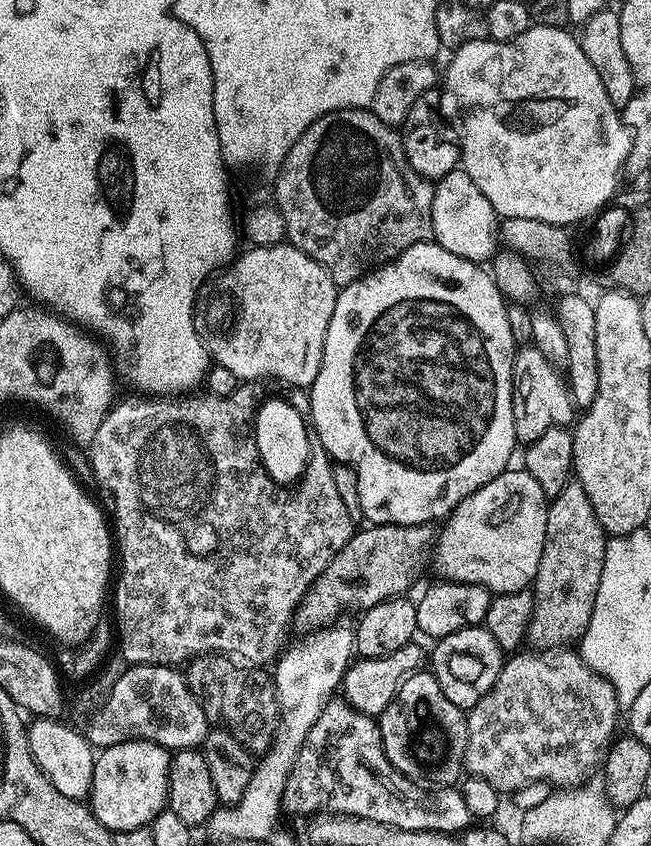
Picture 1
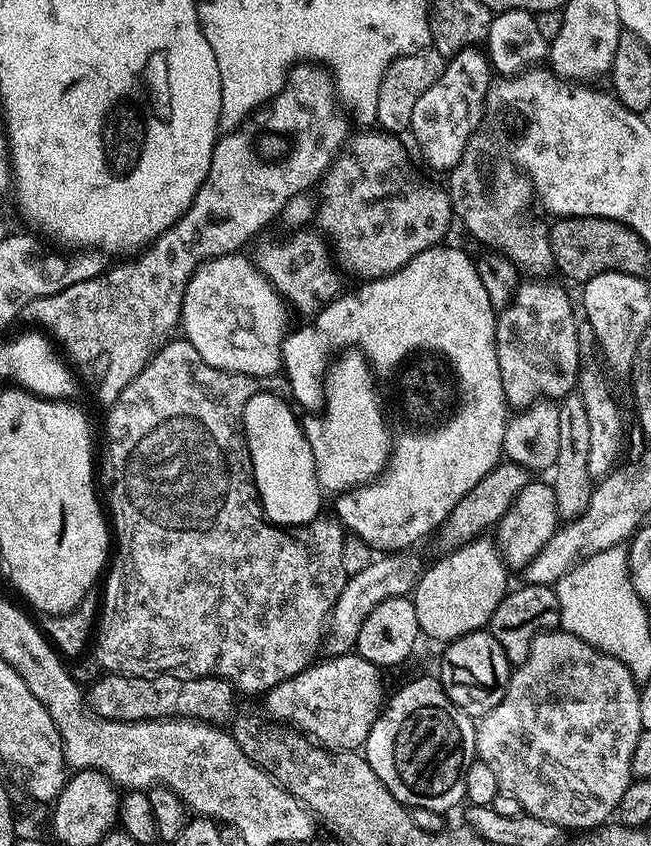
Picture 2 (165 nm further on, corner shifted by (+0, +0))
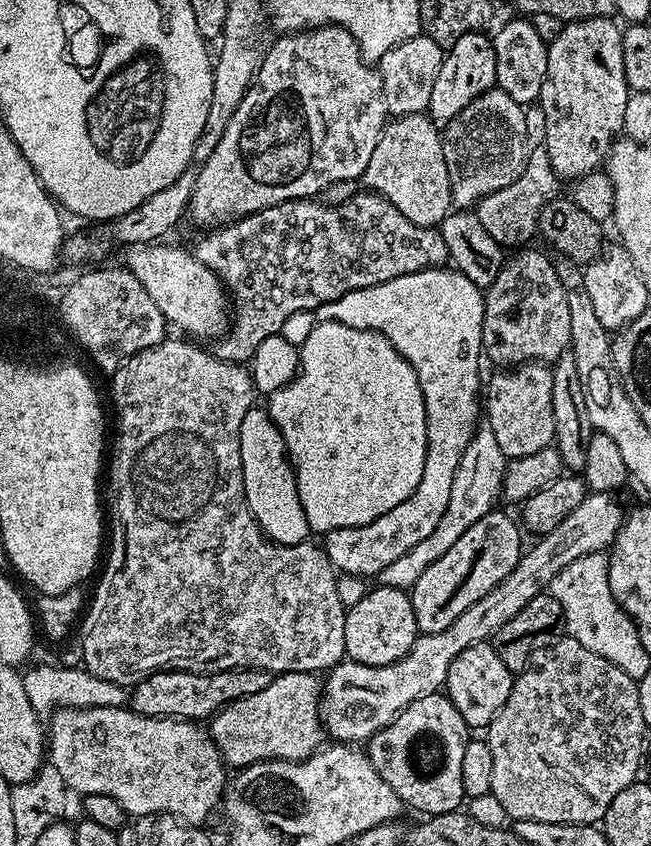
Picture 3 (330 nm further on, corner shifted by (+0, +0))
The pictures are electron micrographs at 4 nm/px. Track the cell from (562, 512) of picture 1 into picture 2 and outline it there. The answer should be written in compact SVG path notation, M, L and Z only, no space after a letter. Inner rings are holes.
M578 394L565 396L558 404L558 458L550 470L550 483L556 495L556 515L561 521L576 520L590 506L594 478L588 469L590 462L590 421L586 406Z

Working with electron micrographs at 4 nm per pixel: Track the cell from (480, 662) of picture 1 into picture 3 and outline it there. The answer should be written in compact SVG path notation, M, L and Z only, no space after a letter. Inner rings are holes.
M491 643L475 644L462 650L462 654L458 654L454 662L450 662L446 695L449 702L462 714L469 729L484 730L492 723L497 712L502 710L506 698L510 698L513 679L514 673L506 666L506 662L502 662L502 658L498 658Z

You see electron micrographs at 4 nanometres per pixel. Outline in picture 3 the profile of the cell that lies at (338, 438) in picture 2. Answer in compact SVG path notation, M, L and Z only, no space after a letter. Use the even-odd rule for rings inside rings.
M321 320L313 323L313 328L309 330L308 337L298 348L298 367L296 374L289 384L283 384L277 392L271 393L267 397L266 411L269 418L276 424L282 434L287 447L288 459L295 468L298 496L301 499L302 509L305 510L306 521L313 533L327 534L334 530L343 528L353 528L354 526L366 526L374 522L374 518L382 518L398 502L406 502L410 494L422 482L422 470L426 466L426 402L422 394L422 386L418 384L418 374L414 374L414 366L406 362L406 358L398 352L381 332L374 332L371 328L355 328L339 324L336 320Z

